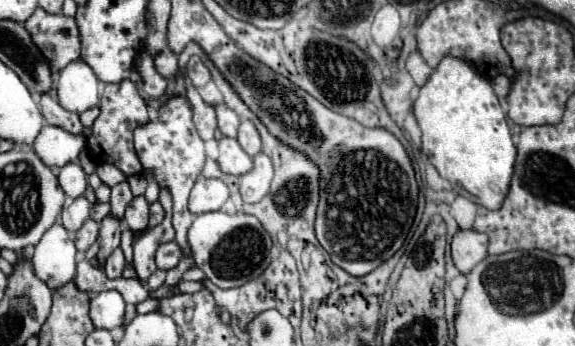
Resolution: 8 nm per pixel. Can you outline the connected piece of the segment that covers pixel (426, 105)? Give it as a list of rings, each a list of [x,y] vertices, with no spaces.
[[[445,56],[419,88],[413,114],[423,132],[421,152],[451,182],[453,190],[485,208],[499,208],[509,188],[517,150],[511,142],[505,112],[489,80],[465,60]]]

